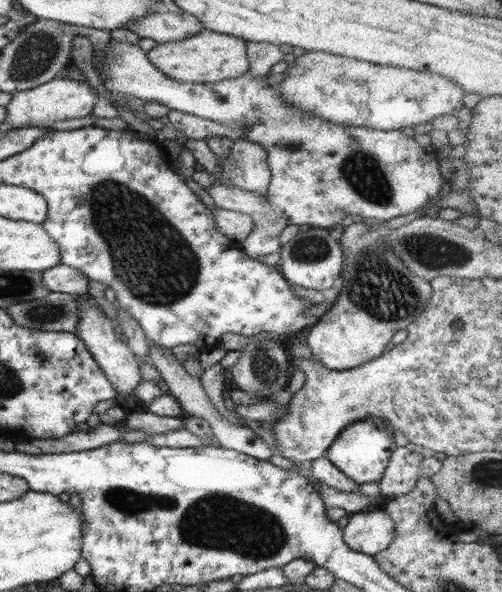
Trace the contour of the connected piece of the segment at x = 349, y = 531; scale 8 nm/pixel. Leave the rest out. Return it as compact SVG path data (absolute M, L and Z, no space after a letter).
M383 511L358 512L349 515L343 539L353 551L374 556L392 545L396 525Z

